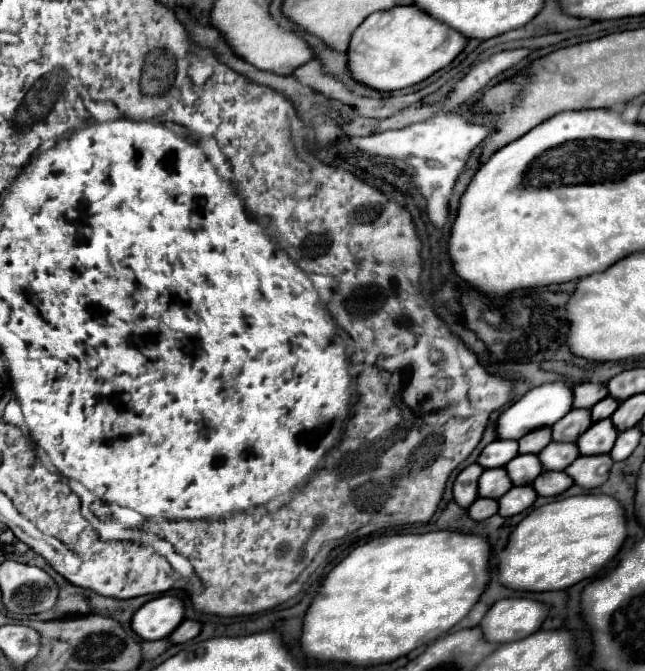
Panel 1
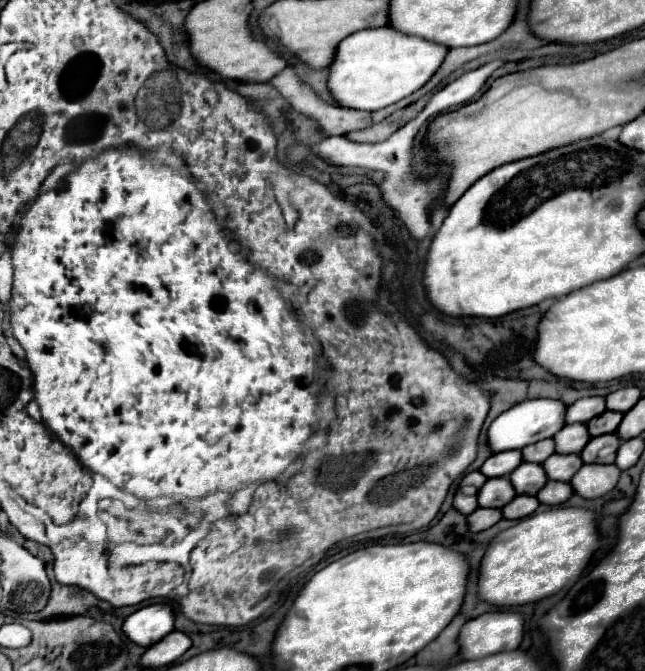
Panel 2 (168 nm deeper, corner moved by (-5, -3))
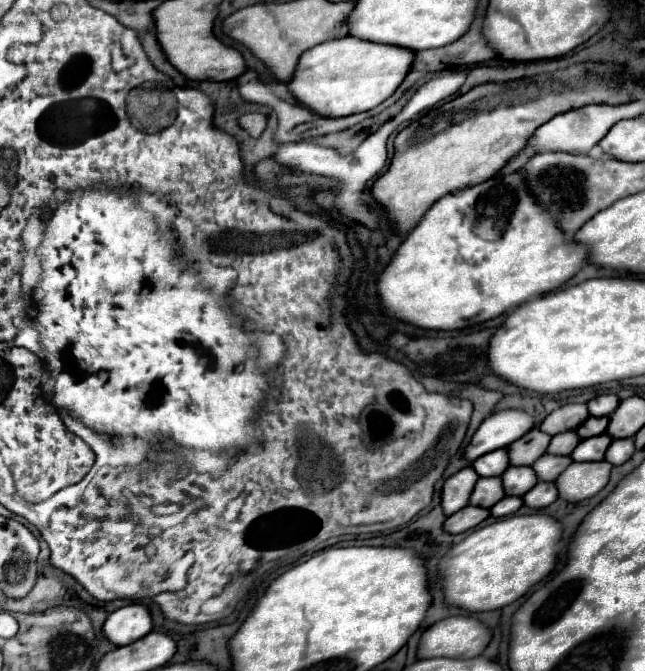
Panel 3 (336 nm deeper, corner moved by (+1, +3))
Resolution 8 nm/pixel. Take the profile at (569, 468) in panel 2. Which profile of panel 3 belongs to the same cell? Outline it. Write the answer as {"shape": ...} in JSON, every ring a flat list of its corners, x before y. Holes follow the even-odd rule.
{"shape":[[544,454,540,456,532,468,536,470,536,476,538,480,546,480,546,482,552,482,556,480,568,466,570,466,572,458,570,456,552,456,552,454]]}

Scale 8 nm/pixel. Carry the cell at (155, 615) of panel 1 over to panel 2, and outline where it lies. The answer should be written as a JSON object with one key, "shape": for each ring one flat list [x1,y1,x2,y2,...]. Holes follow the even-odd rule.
{"shape":[[168,604,144,606,124,620,122,630,134,644,148,648,174,630,172,608]]}

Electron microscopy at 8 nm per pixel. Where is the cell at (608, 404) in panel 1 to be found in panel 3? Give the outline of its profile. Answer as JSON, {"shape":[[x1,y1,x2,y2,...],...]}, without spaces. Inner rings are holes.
{"shape":[[608,416,604,418,588,418,584,424,580,424,580,428,576,428,576,434,580,438,590,438,590,436,598,436,604,434,608,428]]}

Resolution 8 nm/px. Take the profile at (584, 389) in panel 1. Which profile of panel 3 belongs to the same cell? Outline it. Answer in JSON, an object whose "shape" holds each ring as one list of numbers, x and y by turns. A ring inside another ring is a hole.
{"shape":[[576,402,576,404,564,404,560,408,556,408,554,412,550,412,542,424,538,426,542,432,554,436,558,432,566,432,566,430,576,430,586,418,588,418,588,406,584,402]]}

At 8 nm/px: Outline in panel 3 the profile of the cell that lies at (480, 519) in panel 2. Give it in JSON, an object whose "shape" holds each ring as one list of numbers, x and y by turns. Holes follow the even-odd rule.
{"shape":[[466,506,466,508,462,508,456,514,452,514,452,516,446,518,444,530,450,532,450,534,462,534,466,530,476,528,488,516,490,516,490,510,484,510,480,506]]}

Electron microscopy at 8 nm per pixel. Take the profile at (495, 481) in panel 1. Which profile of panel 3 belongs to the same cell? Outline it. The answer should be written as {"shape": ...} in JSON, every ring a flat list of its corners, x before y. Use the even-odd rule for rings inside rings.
{"shape":[[478,478,474,492,470,496,472,506,482,506,482,508,492,508,496,502,504,498,504,486,500,478]]}

